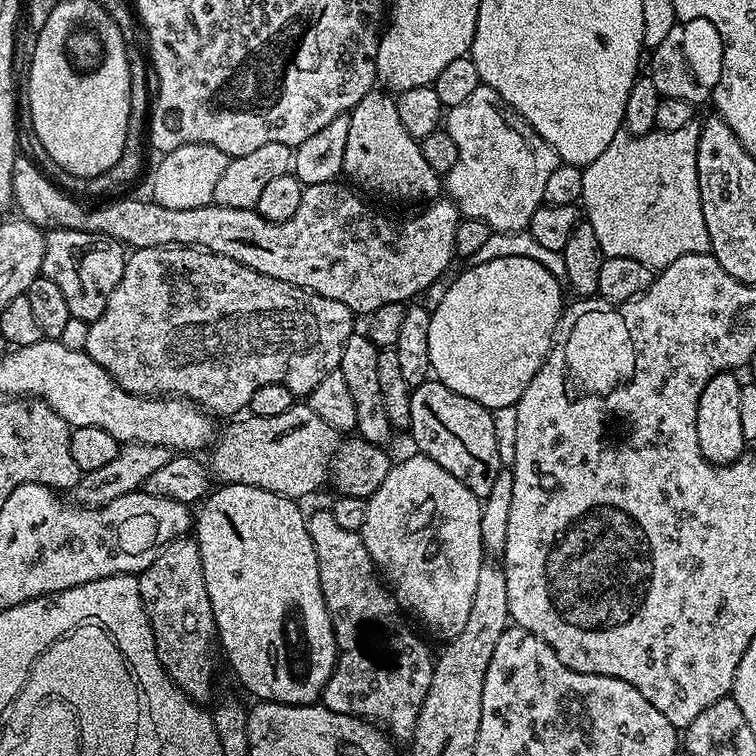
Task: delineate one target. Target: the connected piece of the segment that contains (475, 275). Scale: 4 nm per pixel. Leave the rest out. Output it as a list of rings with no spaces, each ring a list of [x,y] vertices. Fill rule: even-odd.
[[[507,256],[468,266],[456,281],[449,283],[442,302],[438,302],[438,310],[431,313],[430,362],[435,379],[489,410],[515,406],[552,349],[556,325],[566,307],[560,284],[558,277],[534,262],[534,258]]]

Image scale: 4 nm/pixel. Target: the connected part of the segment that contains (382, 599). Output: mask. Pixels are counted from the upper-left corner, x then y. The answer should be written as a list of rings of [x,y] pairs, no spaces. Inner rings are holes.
[[[330,510],[309,511],[306,519],[308,533],[318,554],[320,585],[336,639],[336,665],[324,687],[322,703],[325,708],[338,714],[358,716],[379,726],[393,741],[411,741],[418,714],[422,710],[422,702],[430,690],[434,652],[424,645],[423,638],[407,624],[409,621],[405,613],[397,604],[395,595],[386,587],[360,534],[346,530],[336,521]]]

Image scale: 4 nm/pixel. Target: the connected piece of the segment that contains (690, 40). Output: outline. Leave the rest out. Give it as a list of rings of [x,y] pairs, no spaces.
[[[706,18],[678,22],[662,38],[658,47],[651,49],[652,69],[650,75],[654,86],[658,86],[661,97],[686,98],[694,106],[711,101],[714,86],[718,86],[718,78],[722,74],[722,58],[724,43],[714,26],[714,22],[706,22]]]

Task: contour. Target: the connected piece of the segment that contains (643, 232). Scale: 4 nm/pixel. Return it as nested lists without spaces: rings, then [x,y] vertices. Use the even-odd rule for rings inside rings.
[[[696,122],[682,126],[682,130],[670,130],[669,132],[653,130],[647,132],[645,136],[635,138],[629,136],[627,131],[622,130],[616,135],[614,142],[610,142],[610,146],[606,146],[606,150],[602,150],[602,154],[598,154],[598,158],[594,158],[594,162],[586,165],[582,174],[582,208],[586,213],[586,223],[594,226],[594,234],[598,234],[598,242],[605,257],[634,258],[634,262],[642,262],[650,269],[659,270],[670,266],[670,262],[678,262],[678,258],[682,258],[686,254],[698,254],[711,249],[712,243],[710,234],[706,230],[706,218],[702,218],[702,198],[698,194],[699,138],[700,124]]]

